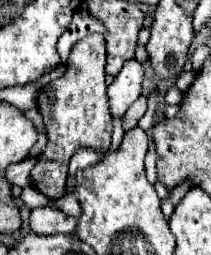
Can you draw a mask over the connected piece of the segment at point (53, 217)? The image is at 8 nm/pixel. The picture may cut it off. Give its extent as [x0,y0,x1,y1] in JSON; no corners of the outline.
[30,207,78,235]

